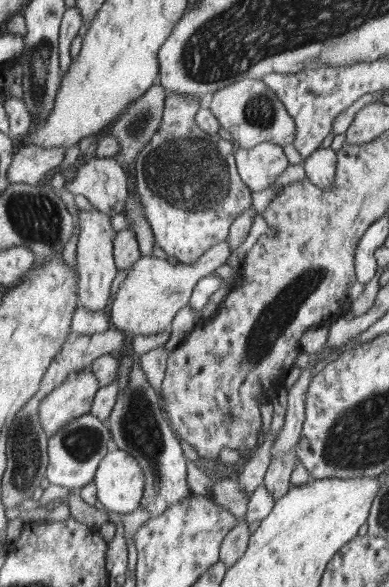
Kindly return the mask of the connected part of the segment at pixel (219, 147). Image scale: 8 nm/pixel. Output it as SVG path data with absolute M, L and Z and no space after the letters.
M167 92L164 115L160 128L156 129L150 144L146 145L136 160L136 182L140 202L146 214L156 245L182 264L197 262L206 250L222 244L229 237L229 228L237 217L252 206L252 191L238 172L237 152L239 145L230 138L208 134L197 123L200 98Z

